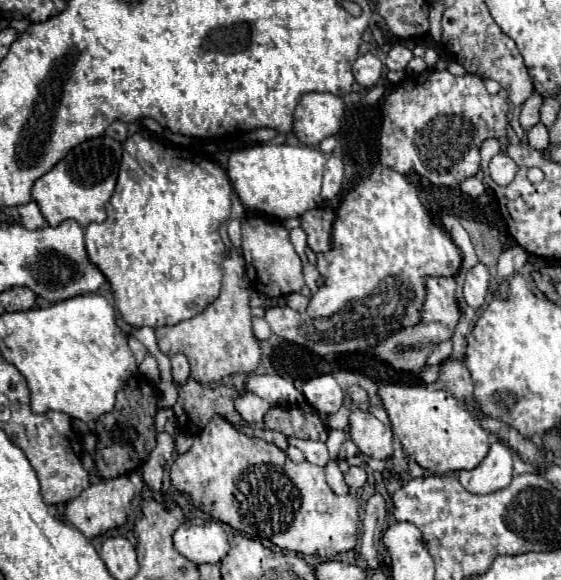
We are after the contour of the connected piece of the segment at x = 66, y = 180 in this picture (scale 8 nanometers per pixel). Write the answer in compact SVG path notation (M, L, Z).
M109 136L91 138L75 146L59 164L43 174L33 186L33 200L49 224L61 224L67 218L79 220L81 226L89 222L103 222L105 208L115 190L121 162L121 144Z

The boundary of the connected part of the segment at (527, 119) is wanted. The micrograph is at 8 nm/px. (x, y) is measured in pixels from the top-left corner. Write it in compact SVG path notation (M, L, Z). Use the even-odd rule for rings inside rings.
M533 94L521 108L521 116L519 116L519 122L525 130L533 128L537 122L539 122L539 108L543 104L543 98L539 94Z

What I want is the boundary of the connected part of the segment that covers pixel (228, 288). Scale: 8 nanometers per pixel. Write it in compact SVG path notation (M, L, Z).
M235 248L227 252L227 260L223 262L223 286L219 298L211 302L201 314L183 320L175 326L157 328L155 334L161 352L165 352L167 356L173 356L175 352L185 354L191 364L191 376L195 376L195 380L203 384L217 382L219 378L237 372L251 374L259 368L261 348L251 330L249 280L245 274L243 258L235 252Z

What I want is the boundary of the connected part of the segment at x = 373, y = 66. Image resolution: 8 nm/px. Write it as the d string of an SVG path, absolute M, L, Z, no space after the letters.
M363 54L353 62L353 76L361 86L373 88L383 76L383 64L377 56Z

